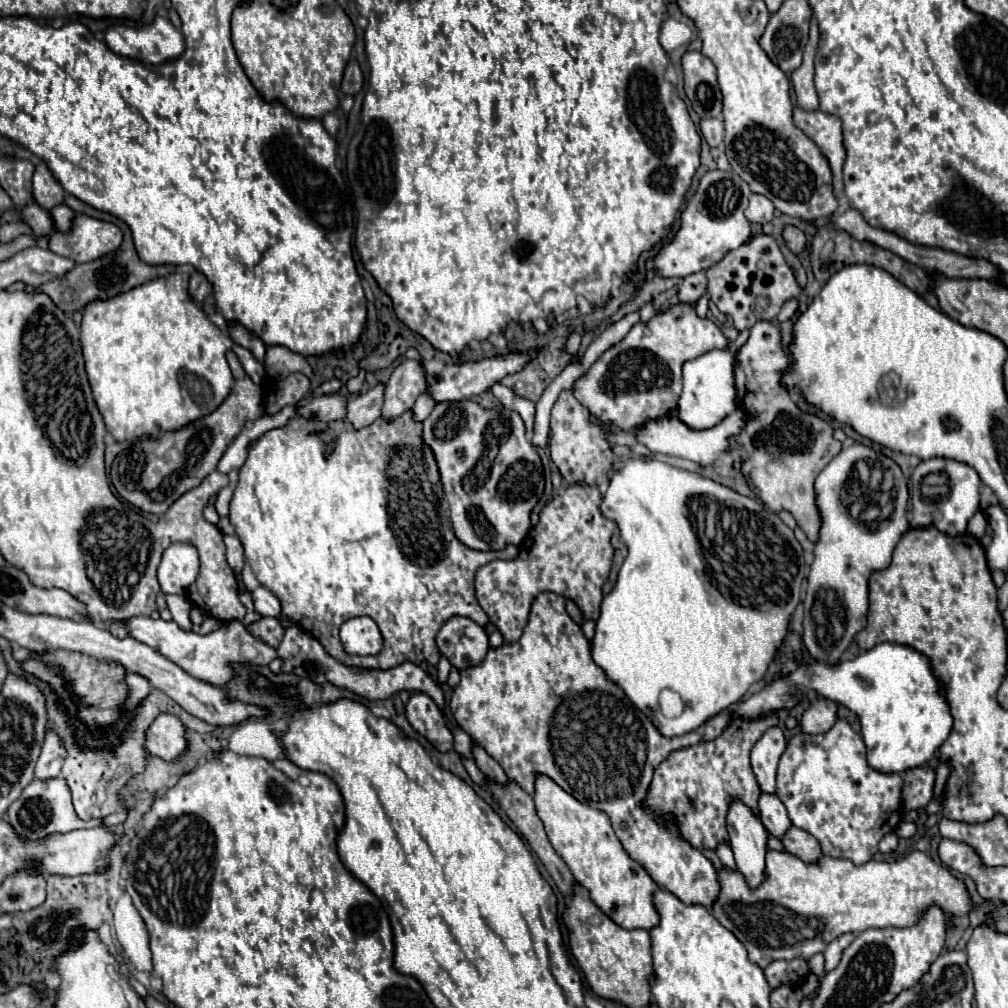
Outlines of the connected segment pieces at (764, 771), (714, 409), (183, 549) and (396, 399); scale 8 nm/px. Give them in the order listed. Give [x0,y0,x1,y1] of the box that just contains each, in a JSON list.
[[750,728,786,794],[678,350,736,430],[158,544,198,594],[382,360,426,422]]

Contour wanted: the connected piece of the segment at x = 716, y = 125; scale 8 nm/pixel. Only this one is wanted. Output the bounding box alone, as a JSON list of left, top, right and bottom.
[700,118,724,148]

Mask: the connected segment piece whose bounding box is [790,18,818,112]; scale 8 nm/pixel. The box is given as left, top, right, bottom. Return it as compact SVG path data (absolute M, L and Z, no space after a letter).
M812 18L810 22L810 40L804 50L802 64L792 72L792 86L796 104L804 110L818 110L818 96L814 88L814 54L818 46L818 22Z

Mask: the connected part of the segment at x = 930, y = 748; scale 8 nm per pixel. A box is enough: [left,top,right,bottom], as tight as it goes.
[734,642,952,774]

